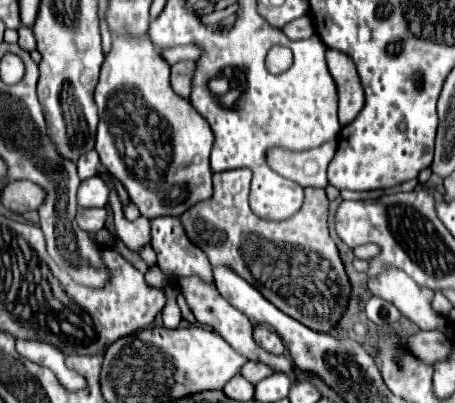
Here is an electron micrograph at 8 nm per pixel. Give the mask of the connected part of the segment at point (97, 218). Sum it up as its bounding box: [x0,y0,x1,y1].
[76,208,106,232]

